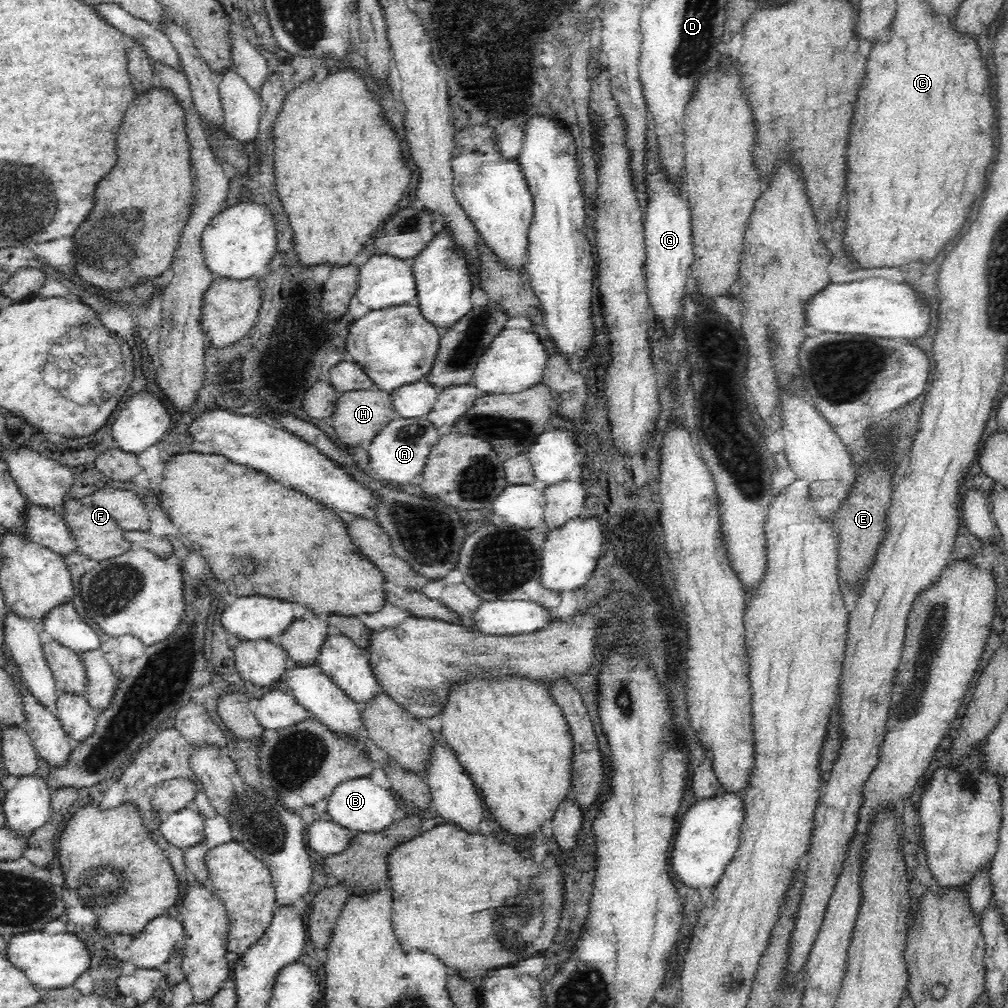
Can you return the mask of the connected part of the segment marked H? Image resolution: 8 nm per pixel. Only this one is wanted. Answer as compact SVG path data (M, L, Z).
M377 387L342 392L330 417L340 442L348 448L354 448L358 447L364 440L371 441L374 438L374 434L380 432L382 426L386 426L392 418L397 416L391 401L391 396Z

